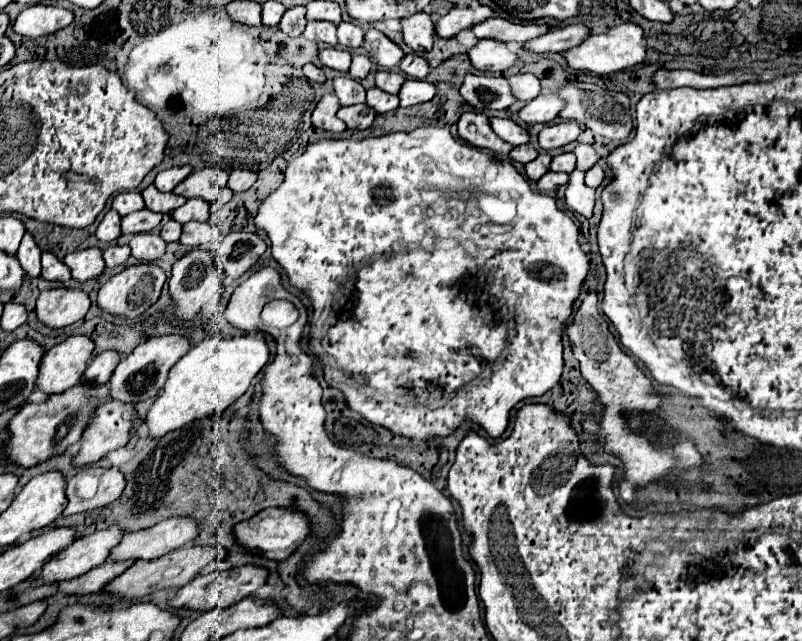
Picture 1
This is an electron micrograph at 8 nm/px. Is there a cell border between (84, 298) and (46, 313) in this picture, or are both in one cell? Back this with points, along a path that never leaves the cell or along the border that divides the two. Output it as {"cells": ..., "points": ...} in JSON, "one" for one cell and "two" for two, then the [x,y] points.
{"cells":"one","points":[[58,317]]}

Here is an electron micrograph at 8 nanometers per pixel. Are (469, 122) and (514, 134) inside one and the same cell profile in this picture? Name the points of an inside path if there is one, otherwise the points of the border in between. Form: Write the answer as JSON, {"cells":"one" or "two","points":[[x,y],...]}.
{"cells":"two","points":[[489,119],[492,131],[500,139],[513,145],[513,147]]}

